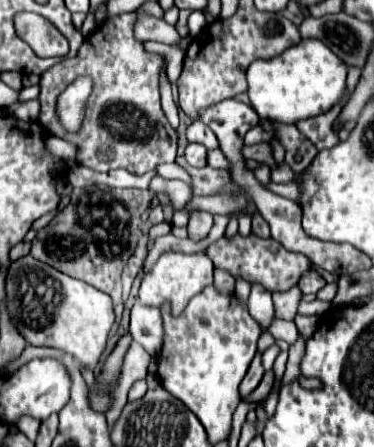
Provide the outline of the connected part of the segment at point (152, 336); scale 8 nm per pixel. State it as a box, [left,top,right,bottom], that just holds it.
[130,302,164,356]

